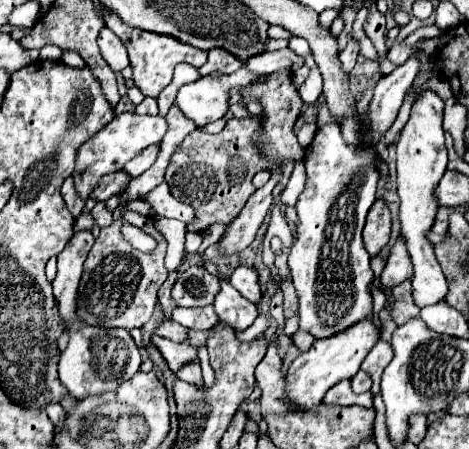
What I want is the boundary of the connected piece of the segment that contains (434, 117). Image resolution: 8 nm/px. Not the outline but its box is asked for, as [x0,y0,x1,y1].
[397,87,447,307]

